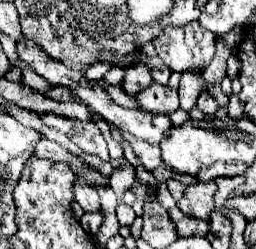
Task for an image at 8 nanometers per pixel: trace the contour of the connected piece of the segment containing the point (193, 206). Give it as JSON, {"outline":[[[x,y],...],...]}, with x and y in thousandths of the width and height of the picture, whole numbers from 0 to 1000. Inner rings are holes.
{"outline":[[[816,731],[816,739],[746,739],[723,755],[723,787],[707,795],[707,811],[691,819],[707,835],[715,859],[754,867],[754,876],[785,876],[793,892],[816,892],[824,851],[840,843],[840,771],[848,771],[848,739]]]}

